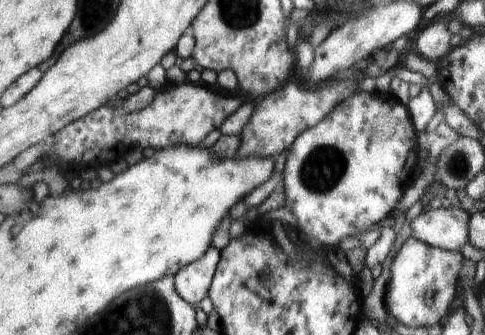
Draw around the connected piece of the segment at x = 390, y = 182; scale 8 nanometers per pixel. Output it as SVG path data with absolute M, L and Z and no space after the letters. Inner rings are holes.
M391 90L385 93L355 92L352 96L345 98L336 105L328 116L312 128L307 128L302 134L299 134L293 145L288 149L287 162L283 170L283 189L285 189L286 204L285 208L293 213L297 218L297 232L304 236L301 242L307 242L311 238L322 245L339 245L343 238L348 236L357 236L358 234L370 231L376 228L381 220L386 219L395 210L398 201L402 198L404 192L411 186L411 178L414 177L419 168L419 147L417 145L417 131L410 120L410 115L406 107L397 99L395 92Z

